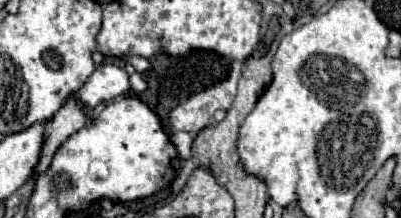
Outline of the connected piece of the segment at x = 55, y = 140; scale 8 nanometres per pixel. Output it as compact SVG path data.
M68 98L66 104L56 112L56 116L48 122L46 134L44 134L44 146L42 146L42 158L34 172L44 172L50 166L50 160L54 152L78 130L82 130L88 124L88 116L84 108L78 104L76 98Z

